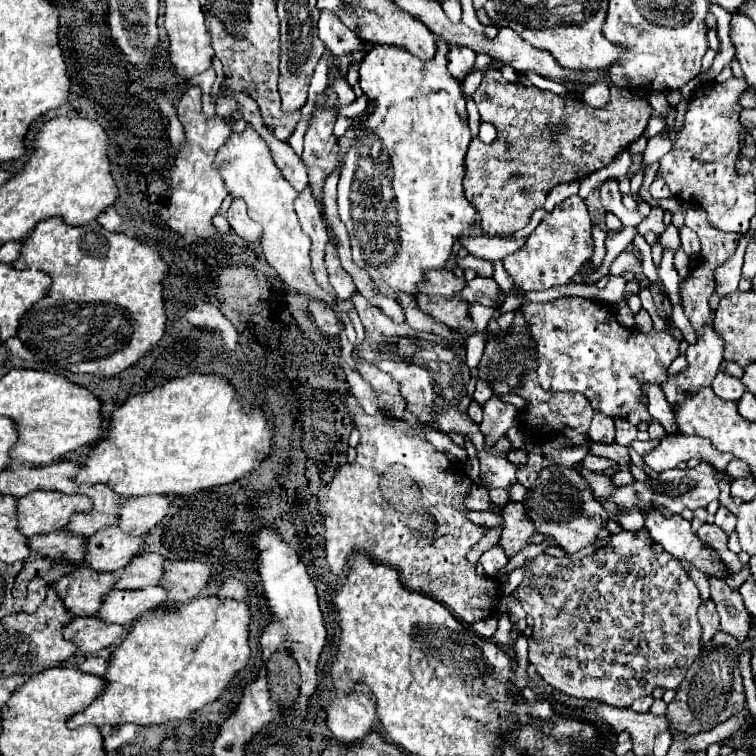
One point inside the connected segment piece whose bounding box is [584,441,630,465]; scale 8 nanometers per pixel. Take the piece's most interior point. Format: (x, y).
(612, 451)

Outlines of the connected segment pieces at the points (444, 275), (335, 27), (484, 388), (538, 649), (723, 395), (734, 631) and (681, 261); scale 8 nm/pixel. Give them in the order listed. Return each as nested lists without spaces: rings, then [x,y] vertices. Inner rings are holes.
[[[426,271],[426,279],[422,281],[422,287],[418,287],[420,293],[424,295],[442,295],[442,297],[452,297],[464,289],[466,281],[454,277],[452,271]]]
[[[320,11],[318,29],[322,43],[326,45],[326,49],[330,49],[332,55],[342,57],[366,47],[366,43],[362,43],[352,29],[340,23],[340,19],[332,11]]]
[[[476,383],[476,391],[472,393],[471,399],[484,405],[484,403],[486,403],[488,399],[492,399],[492,397],[496,397],[496,391],[492,391],[488,383]]]
[[[620,531],[616,535],[610,535],[610,539],[600,545],[592,555],[580,559],[580,561],[572,561],[570,557],[552,557],[552,555],[538,555],[532,561],[526,561],[524,565],[524,579],[518,585],[516,593],[520,599],[522,609],[534,619],[532,625],[532,635],[528,637],[528,663],[536,667],[538,675],[556,691],[562,691],[570,697],[578,697],[578,699],[596,699],[602,703],[608,703],[612,707],[630,707],[634,699],[650,695],[652,689],[662,687],[662,689],[676,689],[686,671],[690,669],[690,665],[694,663],[694,659],[700,655],[700,635],[702,635],[702,627],[698,623],[698,607],[702,605],[698,587],[694,585],[694,581],[688,577],[686,569],[682,567],[682,563],[674,557],[670,557],[660,545],[656,545],[654,541],[650,541],[646,535],[632,533],[632,531]]]
[[[718,373],[714,377],[714,383],[712,383],[712,391],[720,397],[720,399],[726,399],[726,401],[738,401],[742,397],[742,393],[746,391],[746,387],[742,385],[740,379],[736,377],[730,377],[726,373]]]
[[[710,577],[710,591],[716,609],[720,611],[720,619],[722,619],[720,629],[724,629],[728,635],[736,635],[738,641],[744,641],[750,629],[750,613],[744,607],[742,595],[730,589],[718,577]]]
[[[678,247],[676,249],[676,271],[678,271],[678,275],[680,275],[680,279],[684,279],[686,275],[688,275],[688,255],[684,253],[684,249],[682,247]]]

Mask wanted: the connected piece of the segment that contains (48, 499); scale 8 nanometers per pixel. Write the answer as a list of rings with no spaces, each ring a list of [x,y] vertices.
[[[34,491],[18,501],[18,531],[26,537],[40,535],[40,533],[52,533],[66,527],[66,521],[74,513],[84,513],[92,509],[92,501],[84,495],[62,495],[56,491]]]

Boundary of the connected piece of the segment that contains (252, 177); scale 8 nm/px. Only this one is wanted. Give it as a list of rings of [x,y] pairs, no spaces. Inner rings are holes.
[[[246,125],[246,129],[240,135],[230,133],[230,139],[224,143],[224,147],[218,151],[214,159],[214,167],[220,171],[228,195],[232,199],[242,199],[248,205],[250,219],[262,225],[264,229],[262,251],[264,251],[266,261],[278,271],[280,279],[296,291],[308,295],[310,299],[332,305],[334,299],[316,285],[314,275],[310,271],[310,245],[312,243],[308,235],[300,229],[300,223],[292,205],[298,192],[284,179],[282,171],[276,167],[266,141],[250,125]]]

